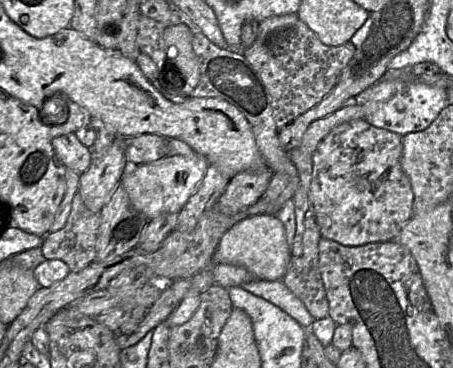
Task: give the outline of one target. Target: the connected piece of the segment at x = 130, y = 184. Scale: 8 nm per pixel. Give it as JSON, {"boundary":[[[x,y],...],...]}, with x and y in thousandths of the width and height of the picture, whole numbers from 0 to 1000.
{"boundary":[[[369,418],[327,446],[280,448],[267,489],[296,565],[331,595],[366,579],[397,579],[444,500],[461,440],[450,424]]]}

